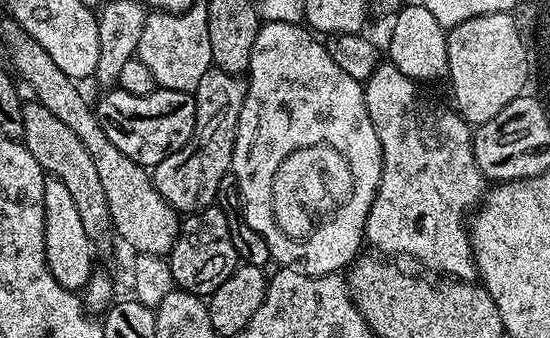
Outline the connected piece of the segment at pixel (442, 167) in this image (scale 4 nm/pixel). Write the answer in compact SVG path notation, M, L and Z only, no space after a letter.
M394 65L377 66L368 81L363 83L363 88L370 124L374 124L378 144L382 144L382 176L364 225L367 245L372 245L376 249L373 251L384 256L405 254L421 262L426 269L437 270L440 276L451 276L456 280L475 279L477 273L476 260L472 255L470 211L481 205L486 193L486 179L474 160L473 127L455 109L447 110L442 103L427 98L420 91L423 90L421 83L404 76Z

